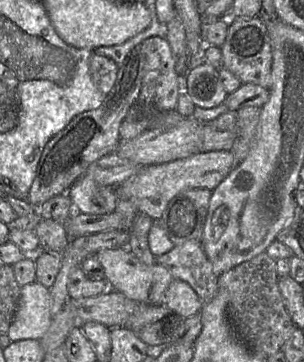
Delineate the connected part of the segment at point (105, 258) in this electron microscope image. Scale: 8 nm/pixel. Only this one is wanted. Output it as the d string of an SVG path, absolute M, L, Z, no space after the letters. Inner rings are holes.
M127 248L102 249L95 253L103 267L105 280L112 289L123 293L129 299L150 305L165 304L165 293L173 276L160 264L146 265Z

